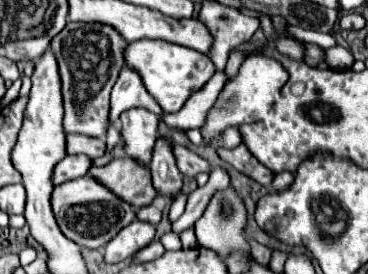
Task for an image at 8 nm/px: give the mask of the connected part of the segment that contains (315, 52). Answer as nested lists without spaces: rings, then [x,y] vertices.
[[[305,44],[307,46],[307,54],[305,54],[305,62],[309,66],[317,66],[319,62],[325,60],[325,50],[319,48],[319,46],[313,46],[313,44]]]

